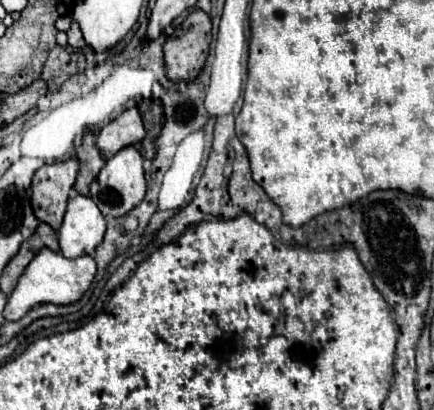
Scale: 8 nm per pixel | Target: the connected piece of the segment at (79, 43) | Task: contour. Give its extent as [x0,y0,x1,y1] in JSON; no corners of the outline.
[66,24,86,48]

